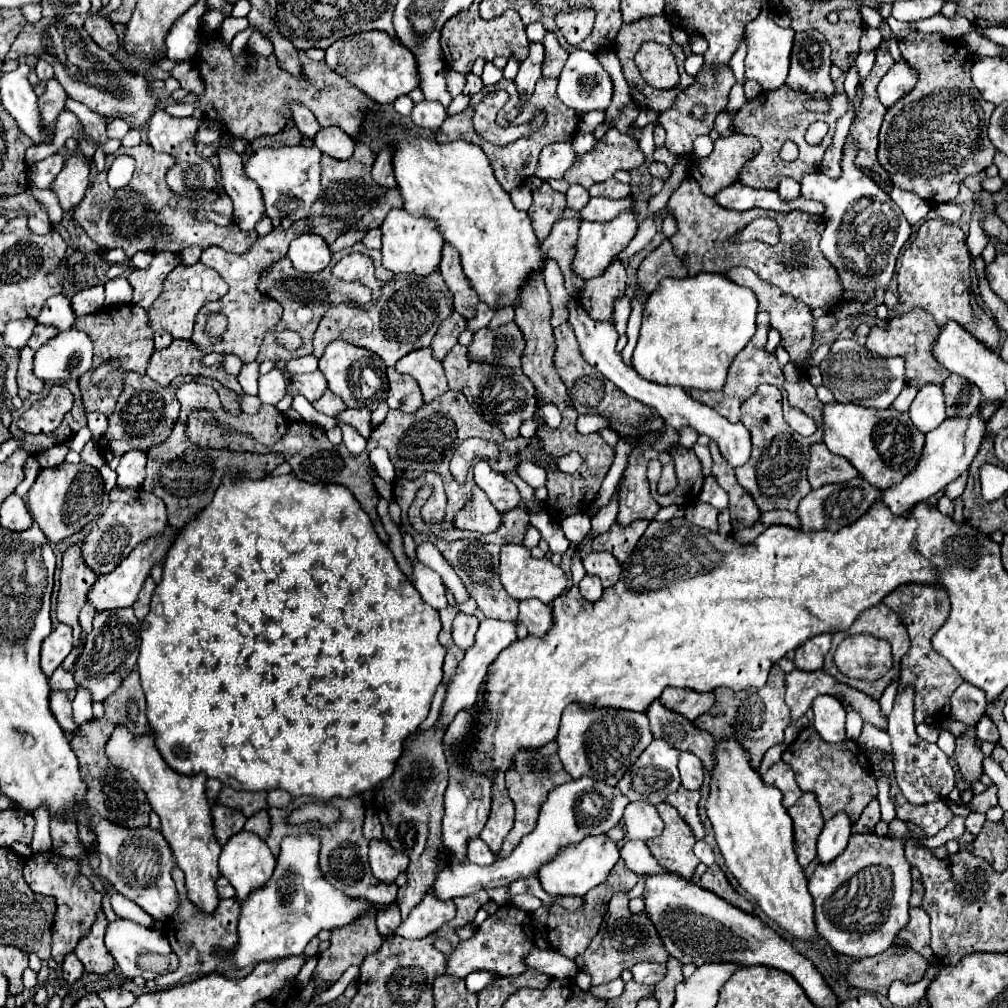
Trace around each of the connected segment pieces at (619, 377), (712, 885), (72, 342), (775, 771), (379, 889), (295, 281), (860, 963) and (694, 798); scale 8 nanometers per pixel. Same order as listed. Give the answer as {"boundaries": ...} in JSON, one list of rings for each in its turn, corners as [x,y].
{"boundaries":[[[[576,298],[570,300],[568,304],[568,310],[570,310],[570,324],[576,332],[576,338],[578,338],[578,344],[580,344],[580,350],[582,350],[582,356],[584,360],[596,368],[600,374],[604,374],[610,382],[614,382],[622,392],[626,392],[628,396],[640,400],[642,404],[646,406],[652,406],[658,410],[658,414],[664,418],[664,422],[672,428],[682,428],[682,426],[692,426],[698,430],[698,434],[706,434],[710,436],[712,440],[718,442],[720,446],[720,452],[722,456],[728,460],[730,466],[742,466],[744,462],[748,462],[750,458],[750,432],[738,422],[738,424],[732,424],[728,422],[726,418],[722,418],[716,410],[692,400],[680,386],[662,386],[662,384],[654,384],[654,382],[648,382],[646,378],[640,378],[636,372],[634,372],[634,366],[632,364],[626,364],[622,354],[616,354],[616,342],[618,342],[618,332],[614,330],[614,326],[610,322],[596,322],[592,318],[588,318],[586,310],[582,310],[582,306],[578,304]]],[[[712,864],[710,868],[706,868],[706,872],[700,878],[700,886],[706,888],[706,890],[710,890],[710,892],[714,892],[716,896],[724,898],[728,904],[732,904],[732,906],[736,906],[736,908],[740,908],[740,910],[744,910],[748,914],[754,912],[754,906],[730,886],[728,878],[720,870],[720,866],[716,866],[716,864]]],[[[66,330],[36,350],[34,374],[44,382],[78,380],[92,366],[92,340],[80,330]]],[[[778,762],[774,766],[770,766],[766,772],[764,772],[764,782],[776,786],[782,794],[784,794],[784,808],[790,808],[802,794],[802,790],[798,788],[796,780],[794,780],[794,772],[788,764],[784,762]]],[[[358,796],[354,798],[332,798],[330,802],[334,808],[340,810],[340,818],[330,824],[330,826],[320,826],[318,822],[308,822],[308,824],[300,824],[300,826],[292,826],[286,824],[286,814],[280,816],[278,808],[270,808],[270,818],[272,818],[272,830],[270,836],[266,838],[266,844],[270,846],[272,854],[278,856],[280,852],[280,840],[288,834],[304,834],[304,832],[312,832],[316,836],[320,836],[322,840],[322,852],[320,852],[320,870],[324,872],[324,878],[338,890],[342,890],[344,894],[352,896],[352,898],[368,898],[374,904],[388,904],[396,898],[398,886],[396,884],[384,884],[378,882],[372,876],[370,864],[368,864],[368,840],[362,834],[362,822],[364,822],[364,804]]],[[[338,252],[338,254],[332,254],[332,262],[330,266],[326,266],[324,270],[316,272],[316,274],[300,274],[298,270],[292,268],[292,264],[288,262],[288,258],[282,258],[278,260],[272,268],[268,268],[262,278],[260,278],[260,290],[274,298],[276,302],[282,304],[284,308],[284,316],[280,320],[280,324],[274,328],[274,332],[278,330],[296,330],[304,344],[298,352],[298,356],[306,356],[306,352],[310,352],[310,330],[316,330],[320,318],[324,316],[324,312],[332,306],[338,306],[338,304],[344,304],[344,302],[352,302],[352,304],[366,304],[368,300],[372,300],[372,292],[368,286],[360,284],[360,282],[344,282],[340,278],[336,278],[332,274],[332,266],[344,256],[344,252]]],[[[890,946],[876,956],[856,960],[846,974],[846,982],[854,988],[886,996],[892,982],[920,982],[920,978],[926,974],[926,968],[928,962],[916,951]]],[[[682,786],[674,794],[670,794],[666,798],[666,802],[670,806],[674,806],[678,810],[680,818],[690,826],[696,840],[702,840],[704,838],[704,826],[702,826],[702,822],[698,818],[698,800],[700,800],[700,790],[690,792],[690,790],[682,788]]]]}

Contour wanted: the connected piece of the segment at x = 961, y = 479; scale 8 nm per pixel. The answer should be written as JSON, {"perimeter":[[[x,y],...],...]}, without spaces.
{"perimeter":[[[962,474],[962,476],[958,476],[954,482],[950,482],[950,484],[944,488],[944,494],[946,494],[950,500],[956,500],[958,496],[962,496],[964,488],[966,488],[966,474]]]}

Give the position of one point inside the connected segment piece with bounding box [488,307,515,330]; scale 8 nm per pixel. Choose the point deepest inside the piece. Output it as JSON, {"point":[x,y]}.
{"point":[507,314]}

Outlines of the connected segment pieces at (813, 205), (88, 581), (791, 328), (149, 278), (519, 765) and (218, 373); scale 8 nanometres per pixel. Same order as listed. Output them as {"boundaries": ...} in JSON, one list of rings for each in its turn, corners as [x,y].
{"boundaries":[[[[736,182],[724,190],[724,194],[716,194],[714,198],[720,206],[730,210],[752,210],[752,208],[764,208],[764,210],[776,210],[782,214],[788,214],[794,210],[822,216],[824,206],[822,203],[806,199],[800,196],[798,200],[780,200],[780,194],[776,190],[756,190],[742,182]]],[[[74,544],[66,550],[62,558],[60,568],[60,590],[58,590],[58,606],[56,616],[62,624],[68,624],[74,628],[74,642],[80,638],[80,624],[78,624],[78,612],[88,600],[88,590],[96,582],[96,572],[90,570],[80,556],[80,546]]],[[[730,268],[726,270],[724,274],[728,280],[736,282],[738,286],[746,286],[746,288],[752,288],[758,296],[758,312],[768,312],[770,314],[770,326],[774,330],[780,332],[782,340],[784,340],[784,346],[788,350],[788,354],[792,356],[790,362],[800,366],[800,368],[806,368],[806,362],[808,362],[808,350],[810,350],[810,344],[812,344],[812,336],[814,336],[814,328],[812,328],[813,320],[812,311],[808,306],[804,306],[800,300],[780,292],[776,286],[772,284],[766,284],[758,274],[754,274],[750,268]]],[[[164,252],[164,254],[154,254],[154,260],[150,264],[150,268],[144,270],[132,270],[128,274],[128,280],[134,288],[134,304],[142,306],[142,308],[150,308],[152,302],[156,300],[156,296],[162,290],[162,280],[166,278],[166,274],[180,262],[178,254],[172,252]]],[[[550,742],[550,744],[542,746],[540,750],[522,750],[516,754],[516,766],[506,772],[506,788],[510,792],[514,806],[516,806],[516,822],[514,822],[512,832],[506,836],[498,858],[510,856],[512,850],[520,844],[520,840],[536,828],[538,812],[540,812],[540,806],[546,802],[548,792],[560,784],[570,782],[570,780],[572,780],[570,774],[562,768],[562,762],[556,754],[556,742]]],[[[174,340],[168,348],[156,350],[152,354],[146,374],[162,386],[164,384],[168,386],[180,374],[208,376],[208,378],[222,382],[226,388],[234,390],[236,394],[242,394],[242,388],[240,388],[236,376],[230,376],[222,366],[212,366],[212,368],[202,366],[198,362],[200,356],[202,356],[202,352],[190,340],[182,342],[182,344],[180,344],[180,340]]]]}

